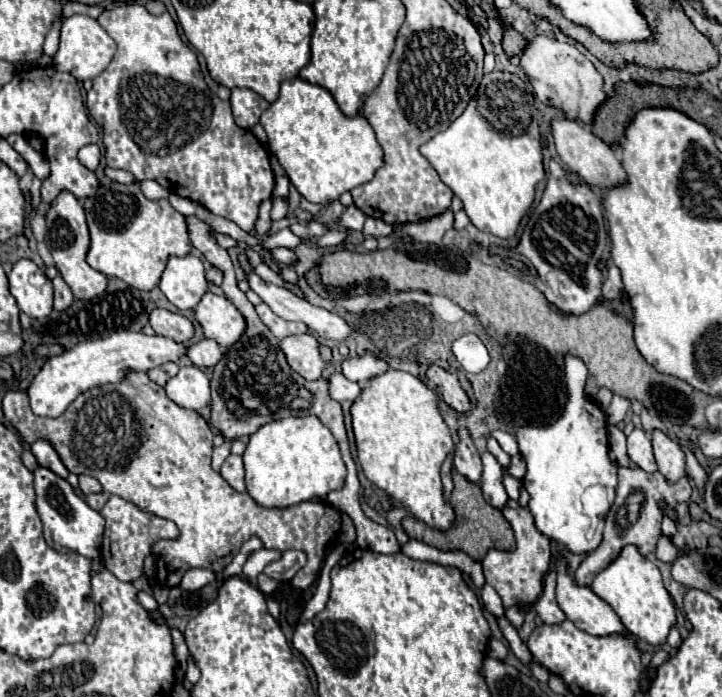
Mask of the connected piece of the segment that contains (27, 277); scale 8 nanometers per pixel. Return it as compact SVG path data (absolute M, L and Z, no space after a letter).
M18 260L8 280L10 292L24 314L46 318L52 312L52 282L32 260Z

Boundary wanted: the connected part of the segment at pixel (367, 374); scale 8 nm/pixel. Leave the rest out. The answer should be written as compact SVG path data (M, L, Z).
M366 354L366 356L354 356L354 358L346 358L342 362L342 374L358 384L368 382L370 378L382 374L388 370L388 364L384 360L380 360L376 354Z

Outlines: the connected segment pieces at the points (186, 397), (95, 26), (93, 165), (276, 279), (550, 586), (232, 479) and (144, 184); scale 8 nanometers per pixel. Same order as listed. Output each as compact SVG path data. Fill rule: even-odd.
M194 364L182 366L180 372L166 382L166 394L182 408L200 410L210 404L208 376Z
M70 16L62 24L60 48L54 56L54 68L58 72L68 72L76 80L84 82L88 78L96 78L98 74L102 74L108 68L114 52L116 52L116 42L106 34L106 30L94 18L90 18L90 16Z
M88 144L82 146L78 150L78 160L88 168L88 170L96 170L100 164L100 148L96 144Z
M258 264L256 268L254 268L254 272L262 278L262 280L266 280L266 282L272 282L272 284L278 284L278 286L284 286L284 280L270 268L270 266L264 266L264 264Z
M554 570L546 574L542 596L536 600L534 608L544 624L560 624L566 620L566 614L560 610L556 602L556 572Z
M230 454L230 456L226 458L226 462L222 464L222 468L220 468L220 474L222 474L222 478L224 478L236 492L246 492L242 456Z
M142 180L142 182L140 182L140 188L142 188L142 192L146 194L146 198L150 198L150 200L166 198L166 196L170 194L166 188L162 188L158 182L152 182L152 180Z

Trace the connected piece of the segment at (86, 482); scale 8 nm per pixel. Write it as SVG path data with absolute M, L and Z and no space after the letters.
M78 476L78 482L80 482L80 490L84 494L90 494L90 492L102 492L102 486L96 478L90 478L90 476Z

